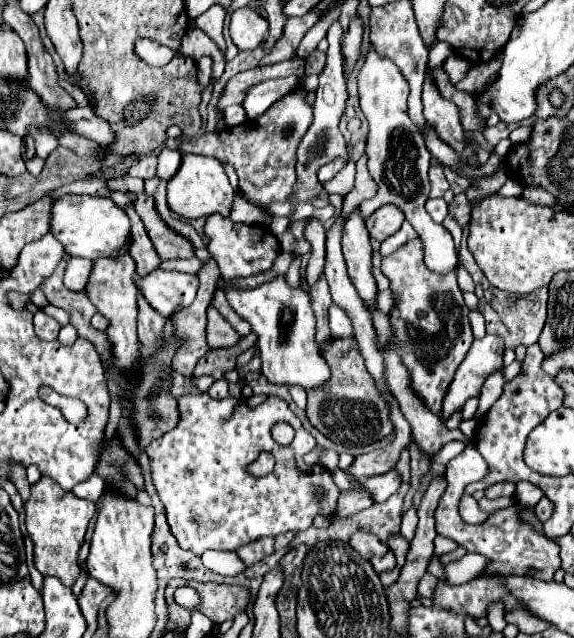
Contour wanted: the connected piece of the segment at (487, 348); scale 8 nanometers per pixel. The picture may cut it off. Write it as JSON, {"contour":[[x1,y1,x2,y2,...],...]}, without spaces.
{"contour":[[486,334,482,340,472,342,472,348,468,350,464,362,458,366,456,376,444,398,444,420,452,412,460,410,468,398,480,394,480,388,486,382,486,378,502,368,502,356,504,338,500,336]]}

